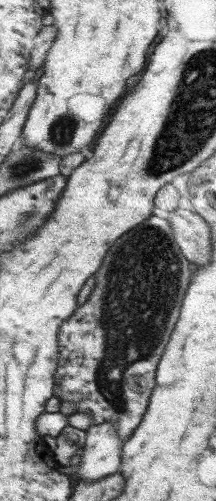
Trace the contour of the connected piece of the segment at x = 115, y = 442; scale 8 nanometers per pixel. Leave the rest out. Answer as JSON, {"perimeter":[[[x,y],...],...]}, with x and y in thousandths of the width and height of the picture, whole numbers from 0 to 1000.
{"perimeter":[[[495,840],[412,852],[347,946],[352,958],[412,966],[542,944],[560,936],[569,884],[523,842]]]}

